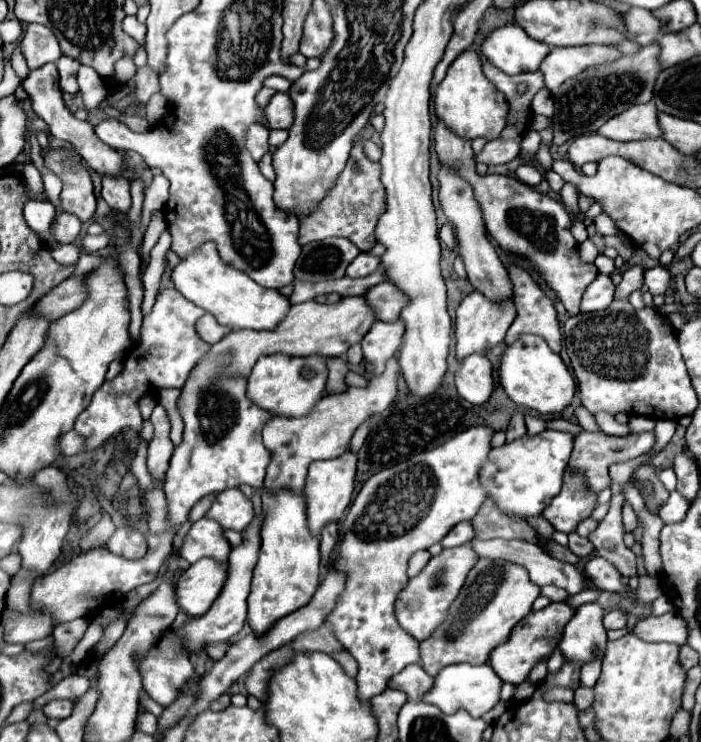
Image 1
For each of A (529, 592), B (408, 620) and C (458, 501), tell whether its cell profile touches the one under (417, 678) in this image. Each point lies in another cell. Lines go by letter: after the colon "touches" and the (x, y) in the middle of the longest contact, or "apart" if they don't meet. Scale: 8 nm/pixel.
A: touches (425, 671)
B: apart
C: touches (400, 671)

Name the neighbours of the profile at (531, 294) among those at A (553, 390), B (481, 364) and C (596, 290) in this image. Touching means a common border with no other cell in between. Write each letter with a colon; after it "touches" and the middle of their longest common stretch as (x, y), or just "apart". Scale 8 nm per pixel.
A: touches (539, 337)
B: apart
C: apart

